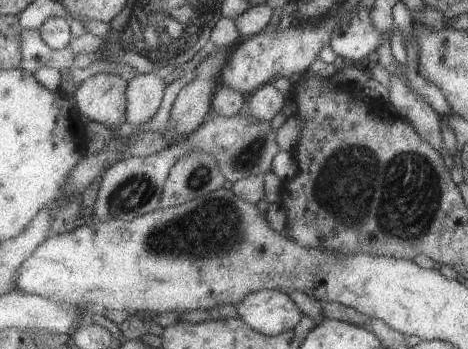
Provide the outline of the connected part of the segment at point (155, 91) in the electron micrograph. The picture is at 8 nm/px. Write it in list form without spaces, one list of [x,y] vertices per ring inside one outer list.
[[[156,74],[133,77],[128,85],[126,121],[138,126],[151,121],[162,106],[167,86],[166,79]]]

